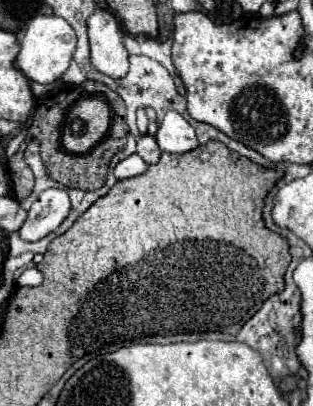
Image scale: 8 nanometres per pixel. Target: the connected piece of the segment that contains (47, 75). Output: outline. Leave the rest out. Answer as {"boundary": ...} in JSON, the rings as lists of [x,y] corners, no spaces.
{"boundary":[[[34,16],[26,24],[26,36],[22,40],[22,48],[18,52],[16,66],[26,74],[28,80],[34,80],[34,82],[40,82],[40,84],[52,84],[68,70],[74,48],[76,48],[76,34],[64,18]]]}

